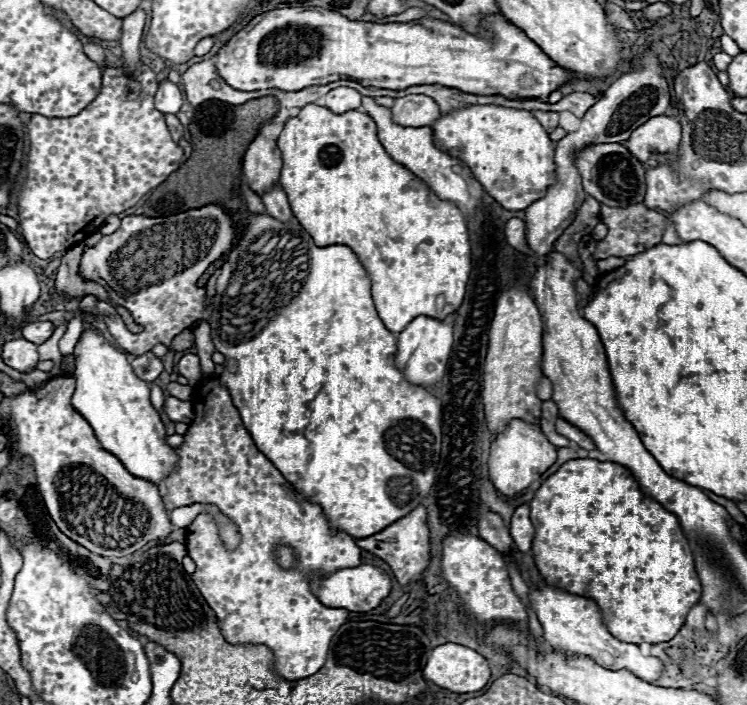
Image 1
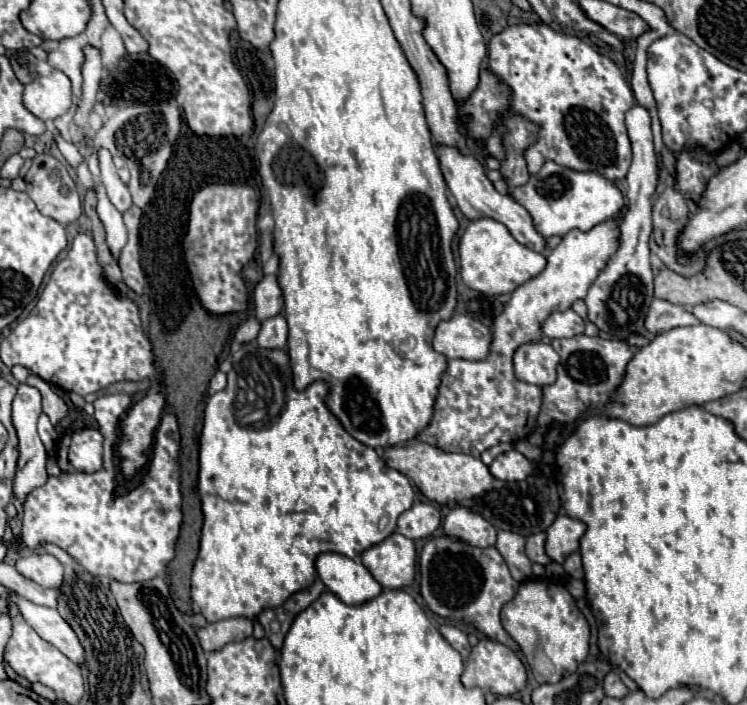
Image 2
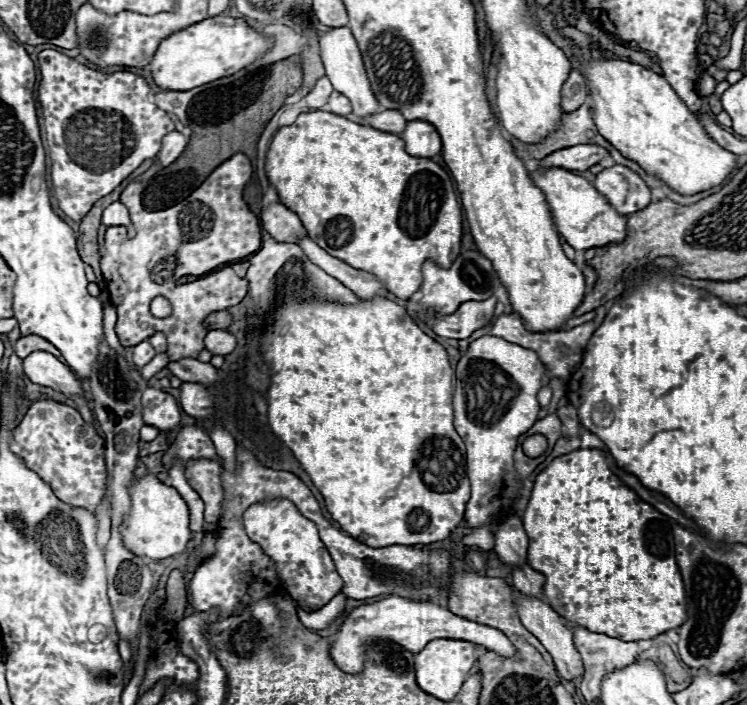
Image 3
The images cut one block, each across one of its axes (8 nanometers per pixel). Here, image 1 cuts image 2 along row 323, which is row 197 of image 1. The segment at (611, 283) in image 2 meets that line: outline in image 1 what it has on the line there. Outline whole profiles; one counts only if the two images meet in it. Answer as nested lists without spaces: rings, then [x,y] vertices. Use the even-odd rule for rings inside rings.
[[[594,144],[578,152],[576,166],[580,168],[582,186],[584,192],[592,198],[596,198],[600,204],[612,206],[612,208],[628,208],[634,200],[634,204],[640,204],[646,194],[646,170],[642,164],[622,146],[622,144]]]

